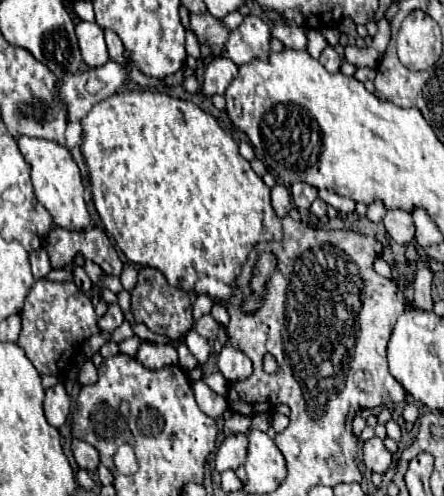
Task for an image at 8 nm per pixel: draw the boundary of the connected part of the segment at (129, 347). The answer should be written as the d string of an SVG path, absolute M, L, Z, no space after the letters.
M139 338L123 340L123 342L119 344L119 352L121 352L121 354L127 354L127 356L135 356L135 354L137 354L137 350L139 350L139 344L141 344L141 340L139 340Z

